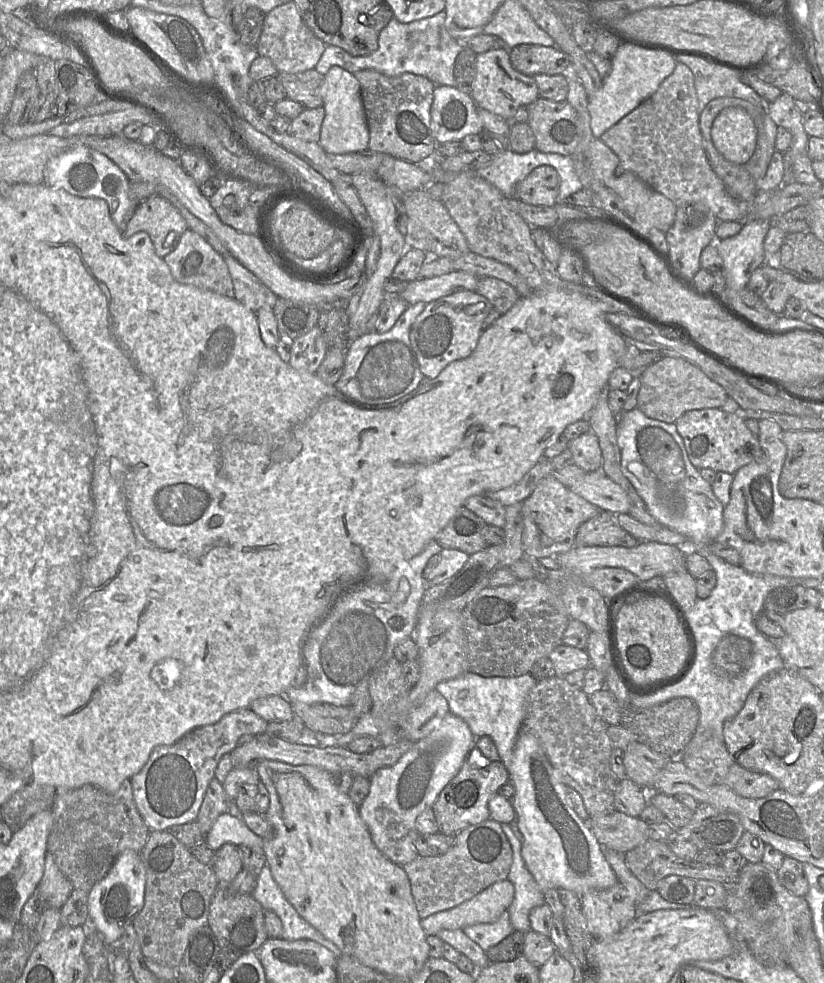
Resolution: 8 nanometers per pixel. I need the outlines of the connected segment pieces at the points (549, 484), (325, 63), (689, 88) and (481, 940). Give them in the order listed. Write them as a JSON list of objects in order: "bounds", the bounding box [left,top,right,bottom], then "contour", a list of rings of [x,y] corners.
[{"bounds":[522,476,599,559],"contour":[[[553,476],[543,478],[522,505],[525,558],[541,559],[571,550],[581,524],[594,517],[599,510]]]},{"bounds":[314,10,464,87],"contour":[[[444,10],[431,17],[409,23],[401,23],[392,17],[381,30],[378,47],[373,53],[365,56],[353,56],[340,47],[326,45],[314,69],[323,76],[332,66],[339,66],[352,74],[365,69],[375,70],[391,77],[412,73],[428,78],[435,85],[456,87],[453,65],[464,45],[449,35],[444,25],[445,17]]]},{"bounds":[599,62,754,222],"contour":[[[677,62],[674,71],[652,96],[611,126],[599,138],[617,155],[623,169],[635,174],[654,190],[669,198],[677,207],[687,203],[703,203],[709,207],[718,221],[744,222],[752,210],[754,198],[748,201],[735,199],[713,171],[703,146],[699,117],[699,102],[693,73],[687,65]]]},{"bounds":[462,911,514,951],"contour":[[[507,911],[503,912],[493,923],[475,924],[462,930],[469,939],[478,944],[484,951],[500,943],[514,931]]]}]

